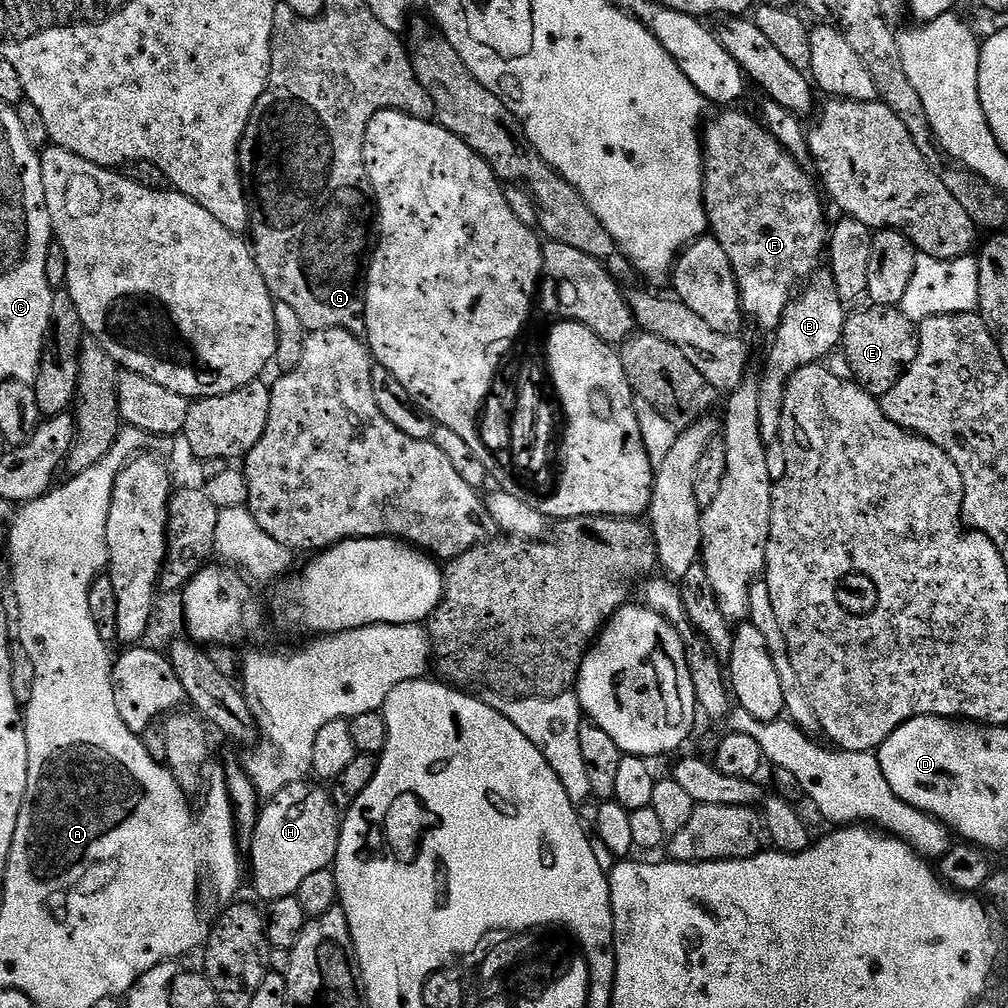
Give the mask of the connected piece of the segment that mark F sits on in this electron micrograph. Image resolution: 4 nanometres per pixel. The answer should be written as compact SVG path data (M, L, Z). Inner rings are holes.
M736 110L718 111L720 113L702 128L704 209L711 235L715 236L722 250L726 250L726 258L730 258L745 317L760 328L774 330L792 303L794 293L805 283L803 280L822 264L828 246L830 220L824 217L821 189L809 169L799 164L757 117L756 121L744 112L732 111Z

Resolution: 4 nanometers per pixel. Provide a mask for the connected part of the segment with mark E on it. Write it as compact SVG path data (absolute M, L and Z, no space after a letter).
M867 306L844 321L842 353L857 384L871 396L882 397L902 378L918 354L920 338L917 325L896 306Z

